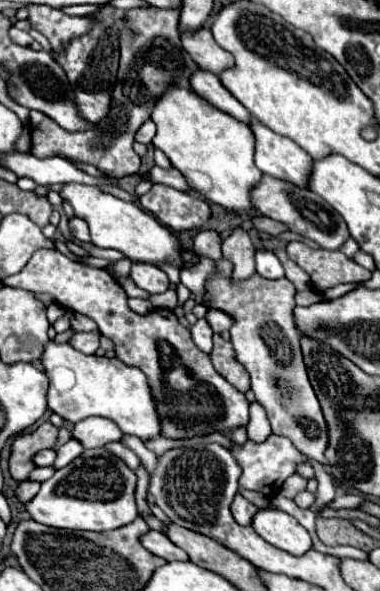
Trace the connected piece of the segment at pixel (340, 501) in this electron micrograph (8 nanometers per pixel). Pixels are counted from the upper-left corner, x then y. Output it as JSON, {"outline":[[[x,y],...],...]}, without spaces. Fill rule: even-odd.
{"outline":[[[343,494],[336,496],[333,501],[328,504],[328,507],[333,510],[341,508],[359,509],[363,502],[363,498],[359,495]]]}

